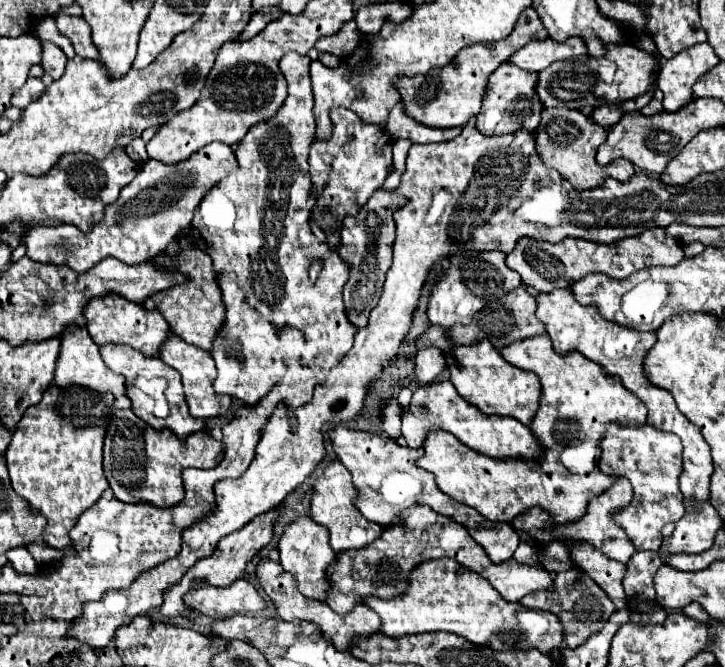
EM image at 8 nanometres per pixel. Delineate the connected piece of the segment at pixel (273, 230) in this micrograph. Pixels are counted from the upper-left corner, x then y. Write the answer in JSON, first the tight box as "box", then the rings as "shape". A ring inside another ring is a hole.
{"box":[192,52,356,384],"shape":[[[288,52],[280,60],[280,72],[288,82],[288,98],[284,106],[276,112],[274,118],[260,122],[250,128],[250,132],[240,140],[234,154],[238,156],[238,170],[220,180],[200,202],[192,220],[192,236],[196,238],[196,246],[206,252],[216,272],[228,274],[234,272],[238,276],[238,284],[244,290],[248,304],[268,322],[272,322],[278,330],[294,328],[300,330],[306,338],[306,352],[302,358],[302,366],[314,376],[318,384],[324,384],[332,364],[344,356],[352,344],[356,334],[356,326],[348,320],[342,302],[342,290],[350,276],[350,266],[340,258],[338,250],[330,248],[328,242],[320,240],[310,230],[310,176],[308,176],[308,150],[312,140],[312,132],[316,130],[316,120],[312,114],[314,94],[310,86],[308,66],[310,58],[298,52]],[[314,260],[322,262],[322,272],[318,280],[312,284],[308,278],[308,268]]]}

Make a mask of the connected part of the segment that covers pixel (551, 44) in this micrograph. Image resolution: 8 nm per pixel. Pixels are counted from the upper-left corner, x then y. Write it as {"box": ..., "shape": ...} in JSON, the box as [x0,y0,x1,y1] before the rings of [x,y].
{"box":[508,38,586,72],"shape":[[[546,38],[546,40],[532,40],[532,44],[526,44],[518,52],[514,52],[508,58],[508,64],[514,64],[528,72],[540,72],[556,60],[568,60],[572,56],[582,54],[586,54],[582,40],[572,38],[566,42],[556,42],[552,38]]]}

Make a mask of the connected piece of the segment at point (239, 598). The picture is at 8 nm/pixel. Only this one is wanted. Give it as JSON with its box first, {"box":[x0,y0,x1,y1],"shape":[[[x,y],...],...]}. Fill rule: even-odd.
{"box":[184,580,266,618],"shape":[[[236,580],[228,588],[194,584],[184,598],[188,606],[212,618],[228,618],[234,614],[256,614],[266,608],[266,600],[248,580]]]}

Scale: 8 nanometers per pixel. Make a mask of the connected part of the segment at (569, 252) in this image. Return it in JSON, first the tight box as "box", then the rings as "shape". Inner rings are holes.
{"box":[506,228,682,292],"shape":[[[652,228],[648,232],[642,232],[642,236],[618,240],[616,244],[596,244],[590,240],[576,238],[566,238],[564,242],[548,244],[532,238],[520,238],[516,242],[516,248],[506,256],[506,264],[522,276],[522,284],[536,288],[538,292],[552,292],[556,288],[570,288],[570,282],[576,282],[592,272],[622,280],[646,266],[676,266],[682,258],[682,246],[674,238],[664,236],[664,228]]]}

